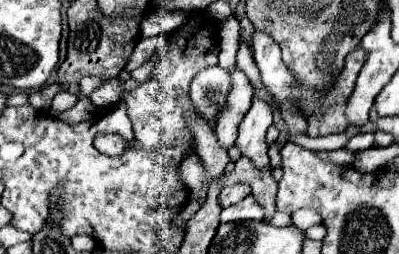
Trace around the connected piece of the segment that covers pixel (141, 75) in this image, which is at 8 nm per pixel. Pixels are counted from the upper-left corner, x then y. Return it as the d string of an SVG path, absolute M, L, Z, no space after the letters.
M152 55L152 57L148 59L148 63L144 63L140 69L132 71L132 73L130 73L130 77L132 77L132 79L136 79L136 81L139 83L146 81L146 79L150 77L150 73L152 73L152 67L154 67L154 63L156 63L156 55Z

